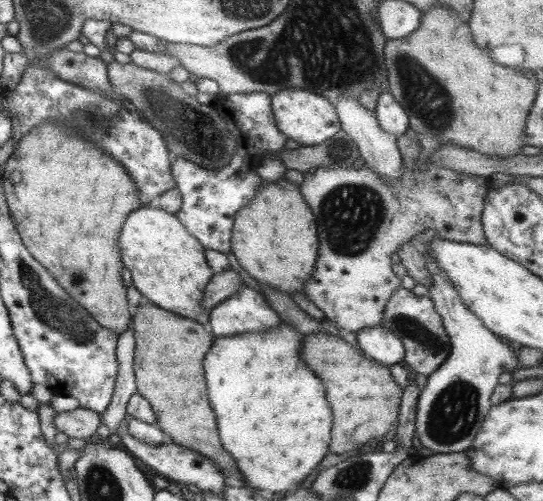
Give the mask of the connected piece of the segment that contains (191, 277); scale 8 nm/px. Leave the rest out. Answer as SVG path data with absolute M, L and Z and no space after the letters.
M153 204L134 209L126 216L126 221L120 229L118 239L120 261L123 267L128 269L136 291L139 291L143 300L163 309L166 312L176 314L188 320L196 321L201 326L208 322L208 312L200 306L202 293L213 274L205 260L205 248L198 243L178 221L175 214L166 213Z

